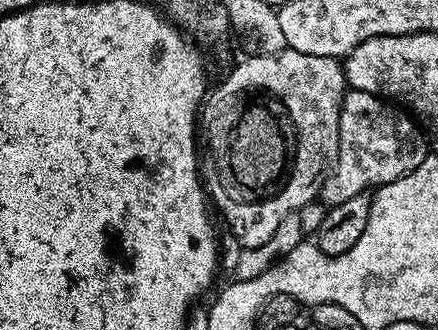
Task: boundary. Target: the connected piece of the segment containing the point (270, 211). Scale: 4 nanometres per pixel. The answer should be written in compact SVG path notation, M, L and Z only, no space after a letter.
M289 48L279 54L254 56L254 82L258 82L258 86L266 86L266 90L274 90L274 86L278 86L278 94L286 98L286 106L290 106L290 114L294 114L294 122L298 122L298 170L294 170L290 186L286 186L274 202L262 202L262 206L230 206L230 202L222 202L217 206L220 214L226 217L238 246L248 249L267 243L284 217L289 213L299 213L321 195L322 183L338 157L342 96L348 89L346 71L339 59L308 56Z

